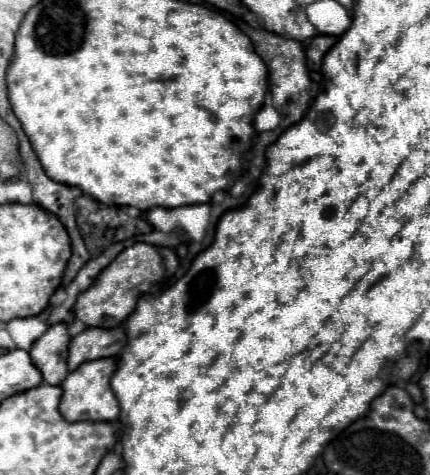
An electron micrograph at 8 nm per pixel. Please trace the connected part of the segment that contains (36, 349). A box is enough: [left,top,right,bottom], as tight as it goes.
[31,322,69,384]

